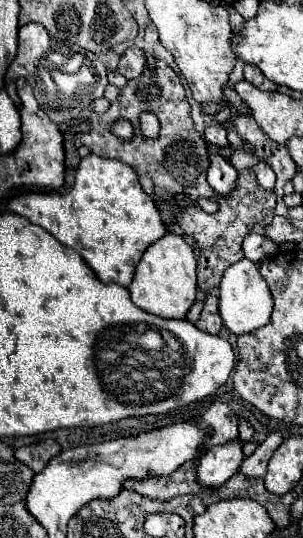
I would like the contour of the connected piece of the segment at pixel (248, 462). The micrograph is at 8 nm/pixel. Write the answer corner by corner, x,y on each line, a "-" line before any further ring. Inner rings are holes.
271,432
271,434
265,438
265,442
259,444
257,450
255,450
249,458
245,458
245,460
241,462
239,472
241,472
243,476
249,476
249,478
261,478
261,476
267,472
267,462
269,462
269,458
273,456
275,448
277,448
281,442
283,442
283,436
281,436
279,432

